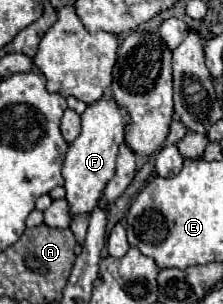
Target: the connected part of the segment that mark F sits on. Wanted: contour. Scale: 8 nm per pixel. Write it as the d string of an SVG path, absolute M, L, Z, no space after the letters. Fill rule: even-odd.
M101 98L87 106L87 110L81 114L81 134L71 142L69 152L63 162L63 178L65 178L65 200L69 202L69 214L81 216L89 214L103 194L103 188L107 180L115 174L115 160L117 160L117 148L121 142L125 142L125 124L129 122L123 108L115 104L115 100Z

